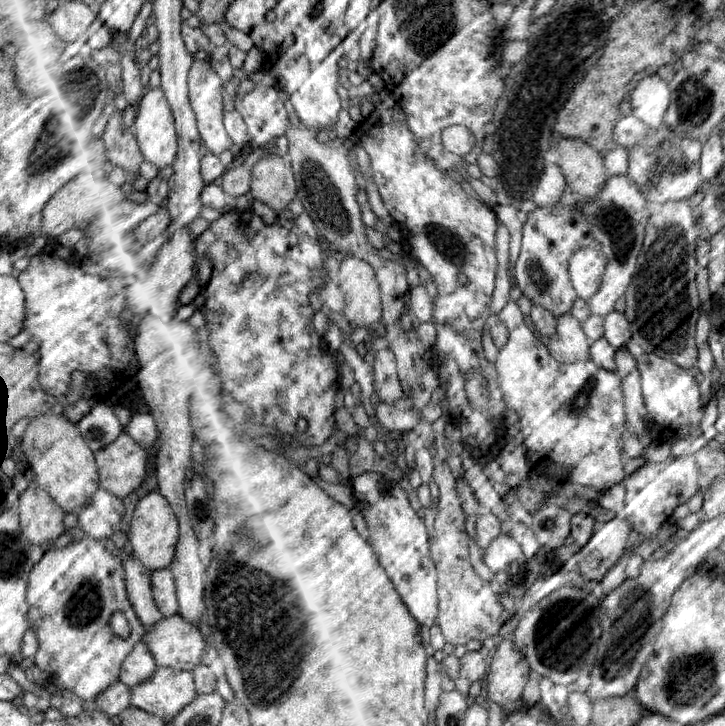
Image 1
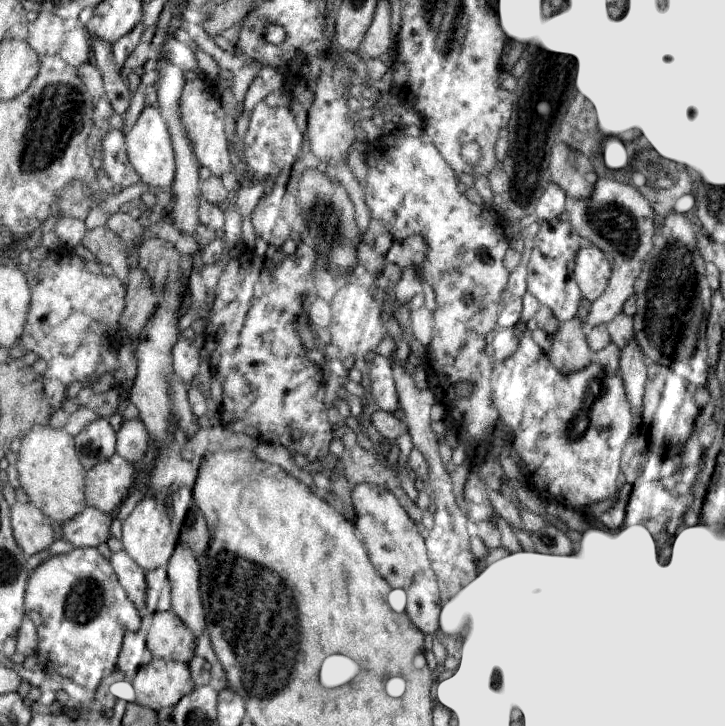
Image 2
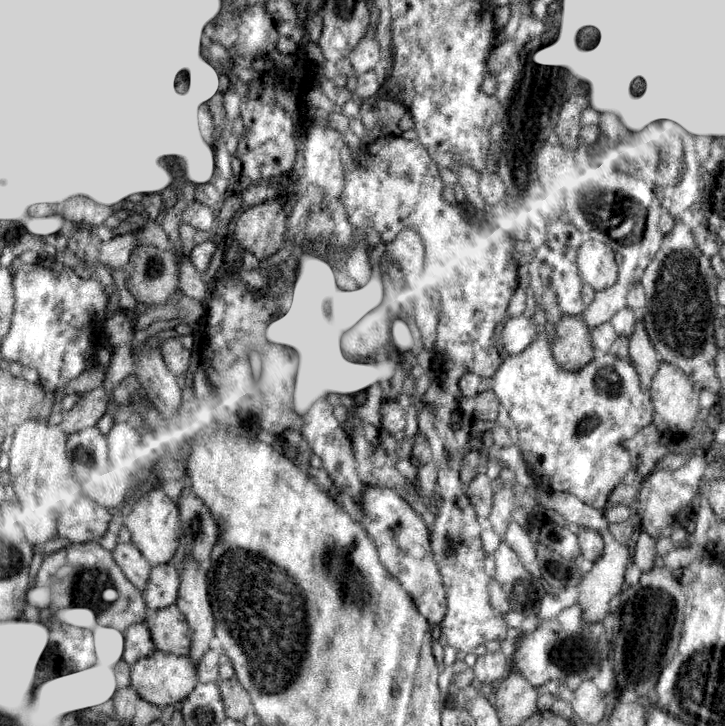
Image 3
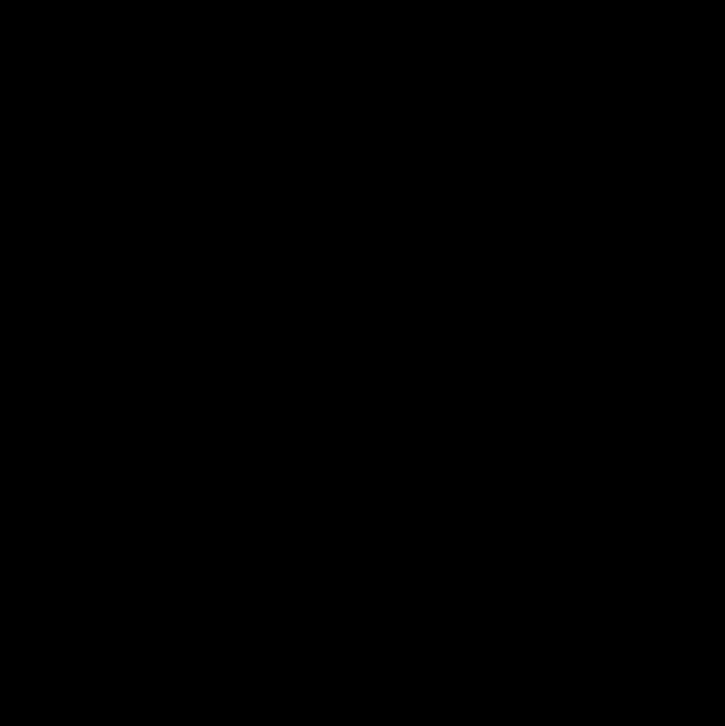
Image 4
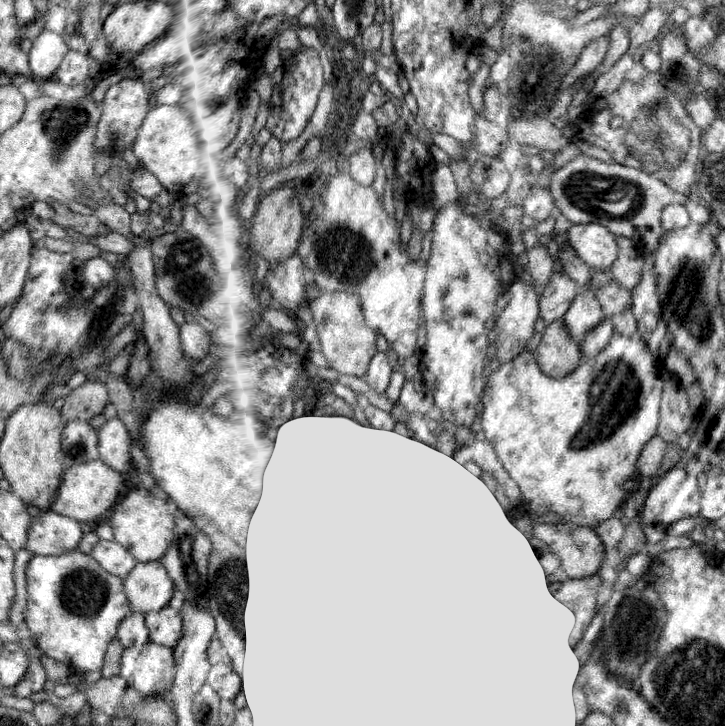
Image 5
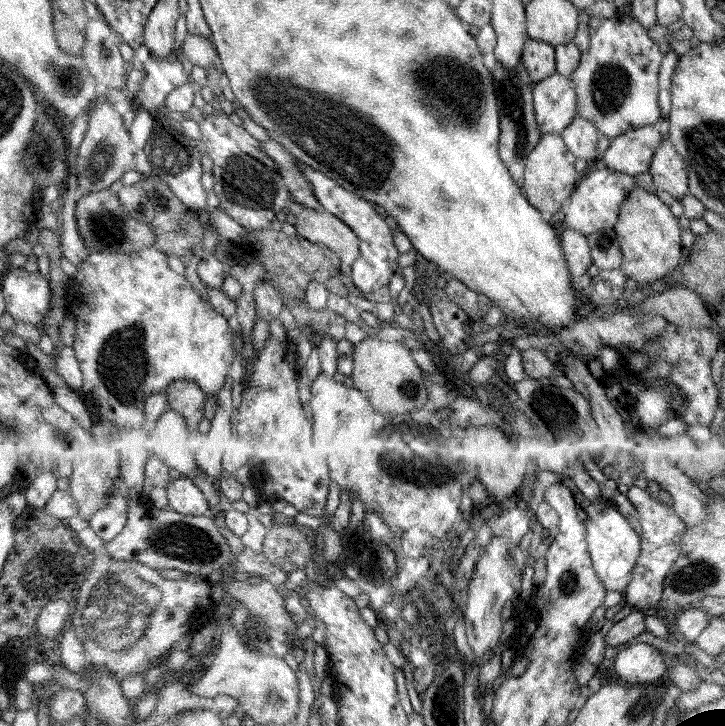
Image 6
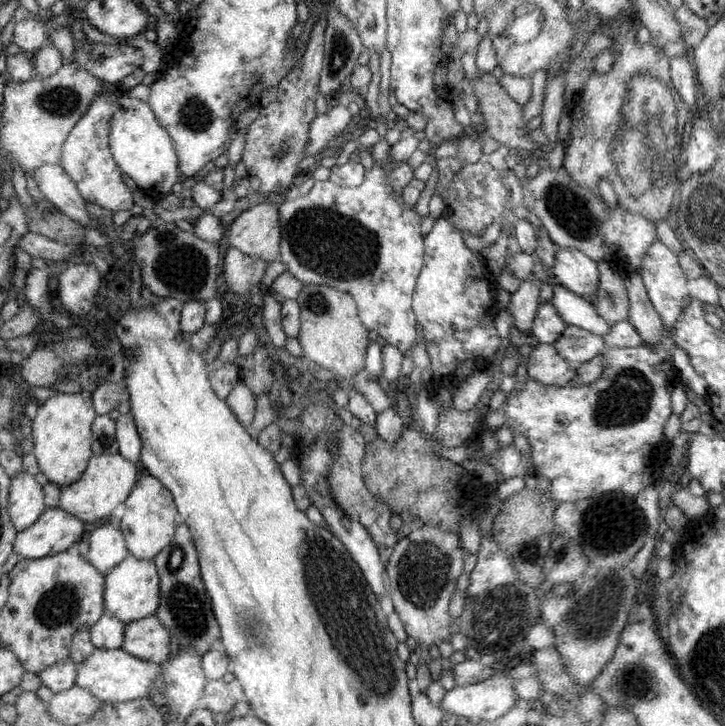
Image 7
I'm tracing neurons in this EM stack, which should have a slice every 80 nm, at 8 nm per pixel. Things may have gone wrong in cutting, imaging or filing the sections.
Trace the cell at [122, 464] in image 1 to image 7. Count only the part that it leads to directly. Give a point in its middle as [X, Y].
[107, 482]

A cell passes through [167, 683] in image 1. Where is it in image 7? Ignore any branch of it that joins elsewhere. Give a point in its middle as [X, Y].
[118, 678]

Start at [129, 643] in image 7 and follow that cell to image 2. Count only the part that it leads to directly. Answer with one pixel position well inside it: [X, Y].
[169, 638]

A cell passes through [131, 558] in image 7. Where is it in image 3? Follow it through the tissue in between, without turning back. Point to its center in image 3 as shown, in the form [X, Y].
[162, 590]

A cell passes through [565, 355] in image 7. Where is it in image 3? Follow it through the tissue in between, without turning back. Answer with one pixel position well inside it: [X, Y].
[622, 212]

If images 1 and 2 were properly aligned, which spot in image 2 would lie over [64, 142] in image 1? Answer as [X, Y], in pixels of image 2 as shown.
[47, 143]

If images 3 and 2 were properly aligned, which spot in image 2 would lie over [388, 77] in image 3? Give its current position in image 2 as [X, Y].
[396, 72]

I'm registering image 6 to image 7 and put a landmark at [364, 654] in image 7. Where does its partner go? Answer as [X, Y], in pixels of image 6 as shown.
[291, 100]

